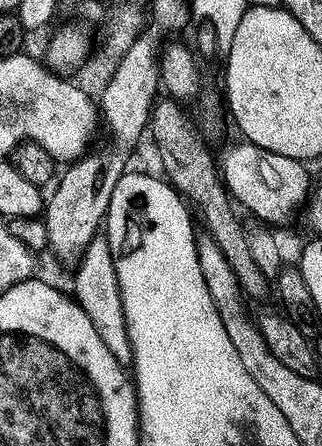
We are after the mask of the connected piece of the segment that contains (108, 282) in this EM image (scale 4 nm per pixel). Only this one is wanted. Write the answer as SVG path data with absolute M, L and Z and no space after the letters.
M99 234L91 241L80 260L74 280L75 301L83 308L95 331L109 348L120 364L129 365L132 360L132 345L128 340L128 329L125 326L125 314L122 312L121 292L118 288L117 272L114 268L108 239Z

